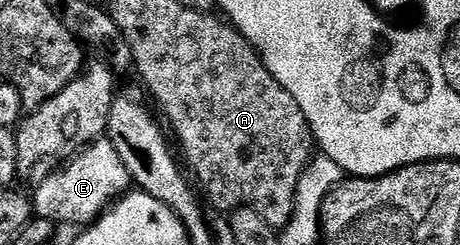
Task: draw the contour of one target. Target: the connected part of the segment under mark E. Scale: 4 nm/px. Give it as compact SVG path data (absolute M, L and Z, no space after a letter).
M97 140L85 147L64 167L51 171L32 196L33 211L39 218L48 219L56 224L91 225L104 211L121 196L133 189L132 174L122 164L122 156L107 140Z

